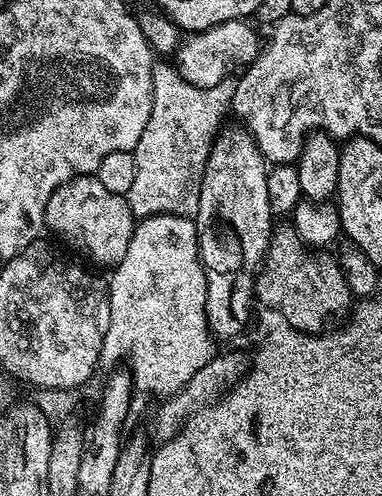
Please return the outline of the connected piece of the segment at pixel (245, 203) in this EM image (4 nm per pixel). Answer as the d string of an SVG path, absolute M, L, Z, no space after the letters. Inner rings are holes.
M242 126L234 127L224 127L211 143L211 153L205 162L205 174L201 182L201 198L193 218L199 239L199 261L203 264L207 279L207 327L219 342L241 335L243 327L251 320L251 304L256 303L255 278L263 266L263 257L267 254L273 231L267 185L269 162L261 154L250 132Z

